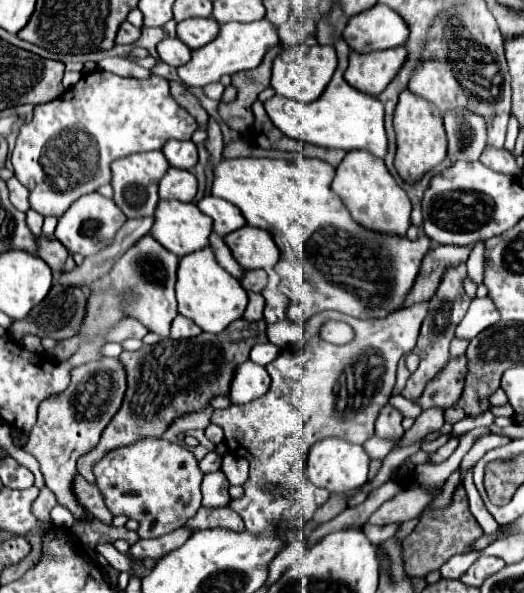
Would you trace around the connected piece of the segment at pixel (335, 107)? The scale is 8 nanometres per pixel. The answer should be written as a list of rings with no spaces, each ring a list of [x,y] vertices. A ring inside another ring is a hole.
[[[337,38],[333,42],[337,56],[339,56],[339,66],[327,84],[325,92],[311,104],[301,104],[297,100],[285,98],[285,96],[273,96],[265,102],[265,110],[273,124],[289,138],[303,140],[309,144],[317,144],[323,148],[339,148],[339,150],[367,150],[377,158],[385,158],[387,154],[387,136],[385,136],[385,126],[383,126],[383,106],[379,98],[363,94],[349,86],[343,80],[343,72],[347,68],[347,58],[349,58],[349,46],[343,42],[343,38]]]

